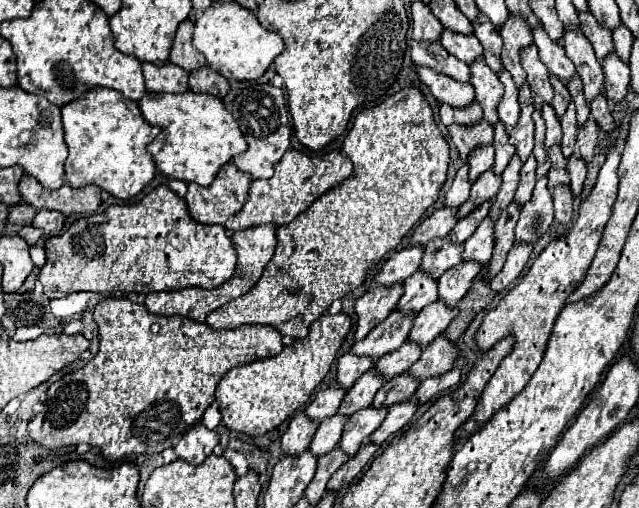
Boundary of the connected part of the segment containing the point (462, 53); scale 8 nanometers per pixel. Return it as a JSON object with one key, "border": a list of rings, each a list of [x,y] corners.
{"border":[[[443,30],[441,44],[449,54],[463,60],[465,64],[473,64],[477,62],[479,56],[483,56],[483,48],[479,46],[475,36],[463,36],[463,34],[453,34],[451,30]]]}

